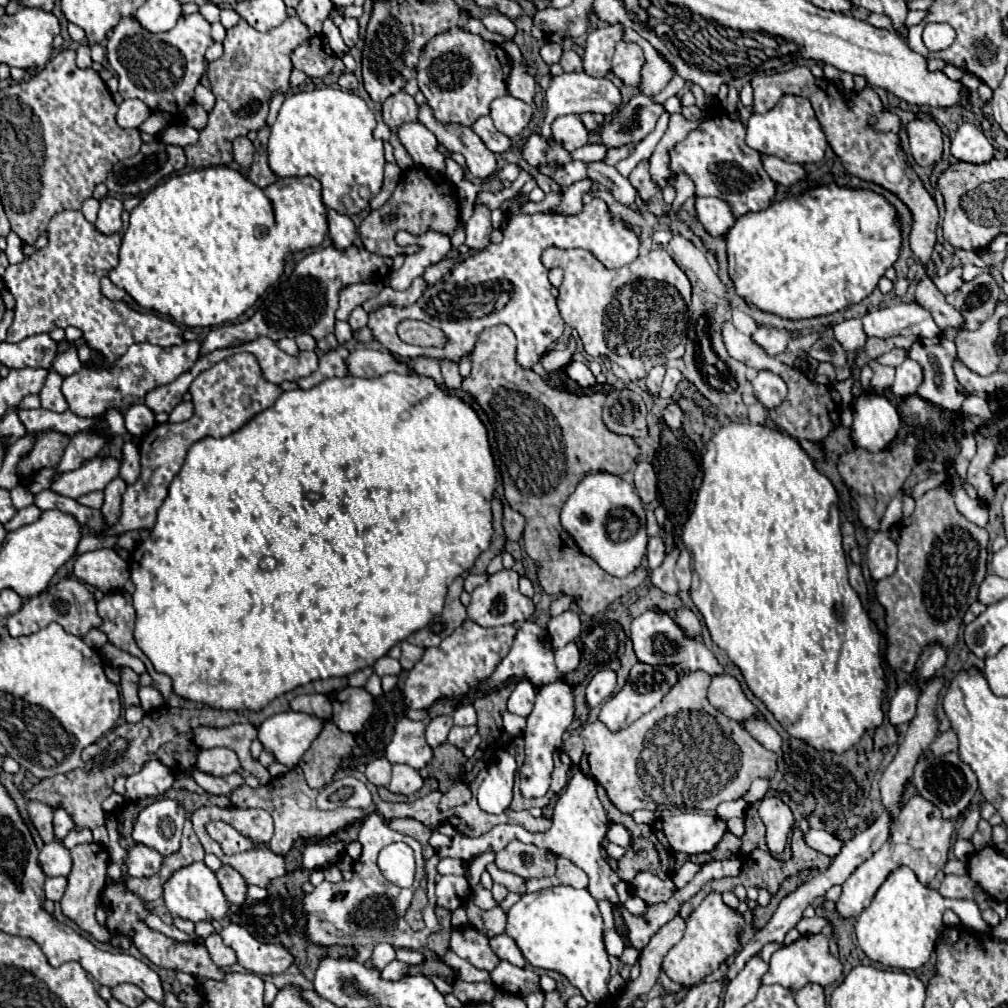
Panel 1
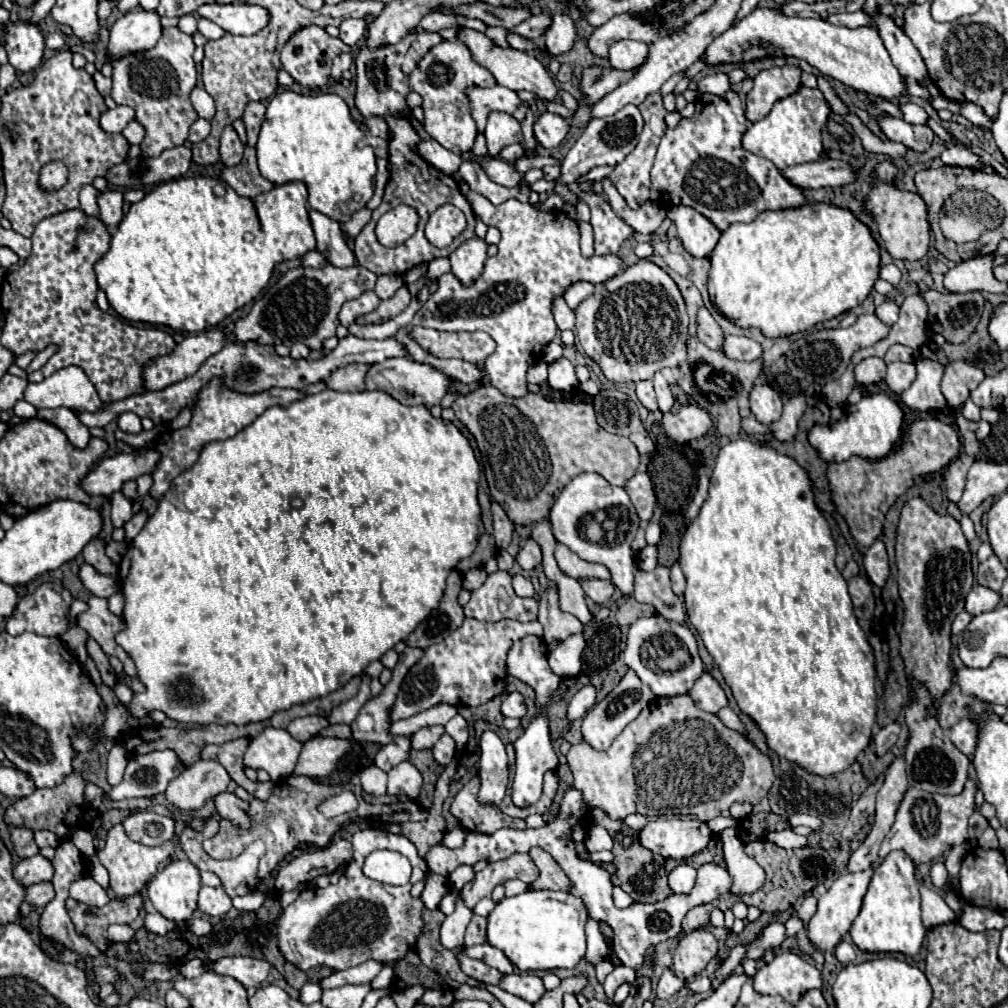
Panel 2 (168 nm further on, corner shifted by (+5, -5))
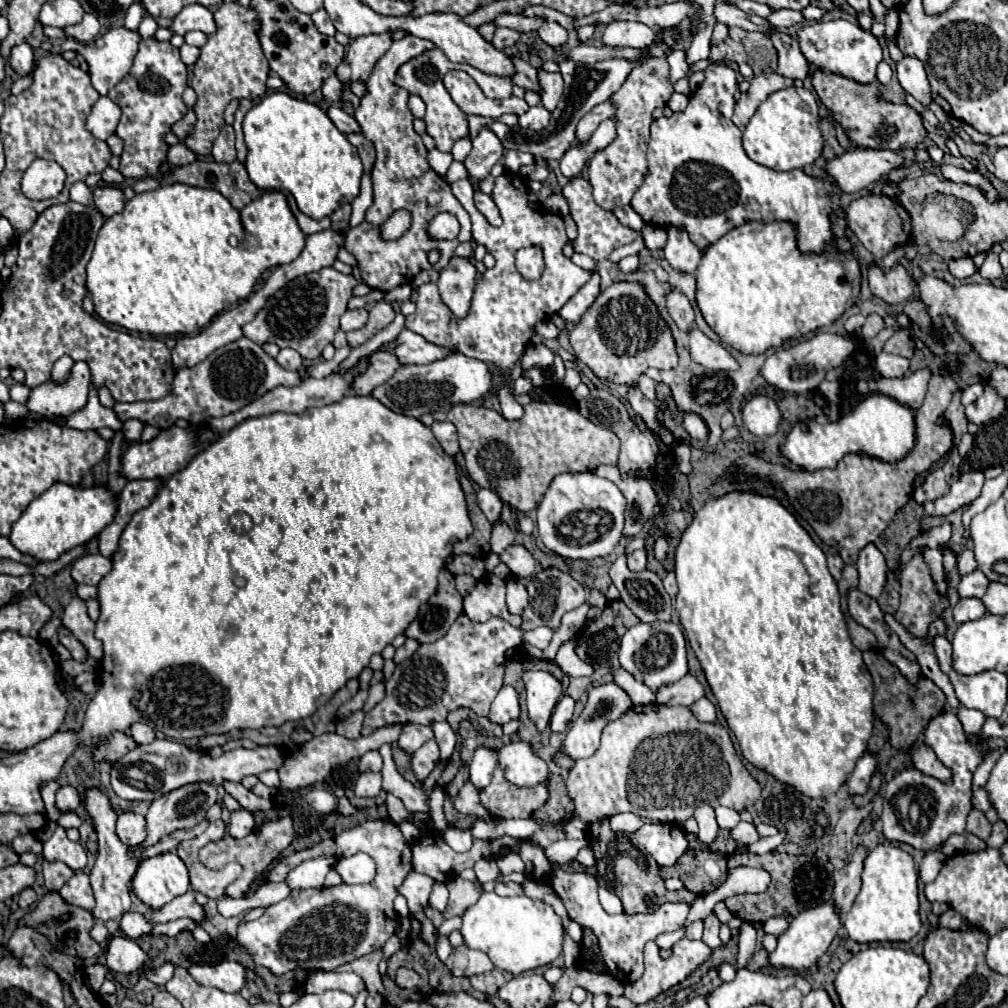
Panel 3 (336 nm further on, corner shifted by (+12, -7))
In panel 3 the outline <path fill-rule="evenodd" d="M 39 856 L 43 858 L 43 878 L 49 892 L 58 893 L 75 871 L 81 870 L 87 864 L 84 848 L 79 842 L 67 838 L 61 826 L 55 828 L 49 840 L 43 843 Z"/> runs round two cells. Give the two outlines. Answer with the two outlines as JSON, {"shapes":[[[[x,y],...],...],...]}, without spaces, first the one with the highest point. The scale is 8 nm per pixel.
{"shapes":[[[[61,826],[55,828],[55,832],[47,842],[42,845],[39,854],[47,862],[62,862],[72,871],[81,870],[87,864],[87,856],[79,842],[67,838],[67,834]]],[[[43,860],[43,878],[45,880],[45,887],[49,892],[56,892],[66,884],[66,882],[75,874],[70,867],[62,862],[47,862]]]]}

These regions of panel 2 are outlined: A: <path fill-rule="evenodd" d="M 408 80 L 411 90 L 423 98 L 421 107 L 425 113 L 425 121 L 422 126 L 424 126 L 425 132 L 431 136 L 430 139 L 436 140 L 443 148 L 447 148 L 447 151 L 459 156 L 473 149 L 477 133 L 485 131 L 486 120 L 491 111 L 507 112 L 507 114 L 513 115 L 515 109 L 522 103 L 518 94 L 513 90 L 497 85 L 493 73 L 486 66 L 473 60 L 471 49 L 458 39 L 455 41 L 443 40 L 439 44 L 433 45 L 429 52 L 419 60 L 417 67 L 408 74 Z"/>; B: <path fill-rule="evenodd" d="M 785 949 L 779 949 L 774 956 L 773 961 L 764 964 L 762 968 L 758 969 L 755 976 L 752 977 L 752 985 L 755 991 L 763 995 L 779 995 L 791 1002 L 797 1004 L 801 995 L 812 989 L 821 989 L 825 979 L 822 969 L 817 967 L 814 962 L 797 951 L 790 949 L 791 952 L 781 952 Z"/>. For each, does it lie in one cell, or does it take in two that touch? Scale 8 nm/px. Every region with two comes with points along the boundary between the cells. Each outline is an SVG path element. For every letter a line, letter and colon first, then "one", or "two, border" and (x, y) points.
A: two, border (496, 85), (493, 87), (471, 86), (465, 92), (471, 108), (471, 115), (478, 131)
B: one

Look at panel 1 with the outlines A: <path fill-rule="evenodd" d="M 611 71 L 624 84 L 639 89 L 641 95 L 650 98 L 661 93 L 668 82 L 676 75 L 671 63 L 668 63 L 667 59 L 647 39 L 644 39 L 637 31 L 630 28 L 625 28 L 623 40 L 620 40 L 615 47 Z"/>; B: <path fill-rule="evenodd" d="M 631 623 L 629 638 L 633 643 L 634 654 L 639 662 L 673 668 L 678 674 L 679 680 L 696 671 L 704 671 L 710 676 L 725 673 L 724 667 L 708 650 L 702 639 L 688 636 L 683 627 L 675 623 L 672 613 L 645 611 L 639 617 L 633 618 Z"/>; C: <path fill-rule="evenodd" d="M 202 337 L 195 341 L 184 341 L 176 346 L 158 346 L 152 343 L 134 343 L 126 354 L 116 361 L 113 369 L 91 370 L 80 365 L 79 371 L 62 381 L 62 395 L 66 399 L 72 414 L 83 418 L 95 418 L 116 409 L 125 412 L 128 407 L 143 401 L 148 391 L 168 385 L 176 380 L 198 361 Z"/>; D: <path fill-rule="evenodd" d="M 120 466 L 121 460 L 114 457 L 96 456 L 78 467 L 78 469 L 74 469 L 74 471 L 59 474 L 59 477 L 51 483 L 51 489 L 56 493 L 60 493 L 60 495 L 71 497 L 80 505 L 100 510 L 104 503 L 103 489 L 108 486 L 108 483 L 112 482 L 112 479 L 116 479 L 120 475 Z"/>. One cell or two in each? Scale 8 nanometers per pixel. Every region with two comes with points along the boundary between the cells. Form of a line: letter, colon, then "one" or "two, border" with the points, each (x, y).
A: two, border (623, 40), (635, 42), (643, 53), (644, 62), (641, 66), (637, 87)
B: one
C: one
D: two, border (102, 491), (92, 490), (74, 499)

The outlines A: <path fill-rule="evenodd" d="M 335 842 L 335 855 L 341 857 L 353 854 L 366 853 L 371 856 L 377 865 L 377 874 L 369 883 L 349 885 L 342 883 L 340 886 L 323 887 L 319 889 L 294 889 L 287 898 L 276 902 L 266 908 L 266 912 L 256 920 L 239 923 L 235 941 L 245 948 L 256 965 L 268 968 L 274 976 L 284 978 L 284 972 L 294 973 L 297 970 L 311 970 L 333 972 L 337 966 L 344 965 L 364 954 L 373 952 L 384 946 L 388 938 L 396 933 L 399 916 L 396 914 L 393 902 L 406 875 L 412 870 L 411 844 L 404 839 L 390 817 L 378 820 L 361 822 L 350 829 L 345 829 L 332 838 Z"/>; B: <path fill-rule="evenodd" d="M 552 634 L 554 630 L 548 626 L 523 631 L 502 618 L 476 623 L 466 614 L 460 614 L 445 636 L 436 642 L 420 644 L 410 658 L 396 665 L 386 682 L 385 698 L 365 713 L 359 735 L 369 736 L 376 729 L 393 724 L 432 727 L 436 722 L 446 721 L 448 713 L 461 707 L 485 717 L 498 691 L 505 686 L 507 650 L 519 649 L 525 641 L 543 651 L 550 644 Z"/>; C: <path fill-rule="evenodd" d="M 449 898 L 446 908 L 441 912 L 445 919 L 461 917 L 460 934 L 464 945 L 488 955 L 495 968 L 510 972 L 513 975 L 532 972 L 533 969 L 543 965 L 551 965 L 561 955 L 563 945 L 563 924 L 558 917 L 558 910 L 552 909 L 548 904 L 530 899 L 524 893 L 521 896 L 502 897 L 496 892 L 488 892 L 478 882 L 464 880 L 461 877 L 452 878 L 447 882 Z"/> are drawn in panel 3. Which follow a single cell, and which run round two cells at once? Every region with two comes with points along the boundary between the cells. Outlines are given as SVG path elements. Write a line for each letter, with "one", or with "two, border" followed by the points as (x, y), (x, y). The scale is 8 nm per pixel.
A: one
B: one
C: two, border (482, 888), (477, 899), (461, 916)

